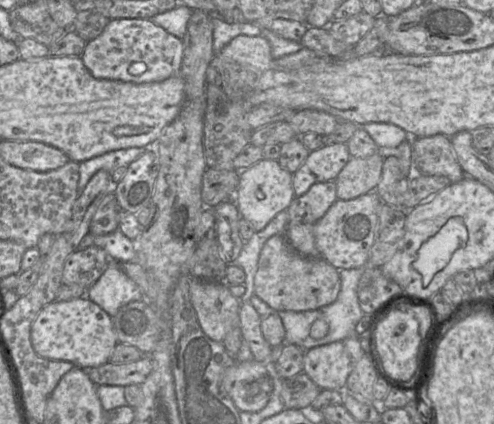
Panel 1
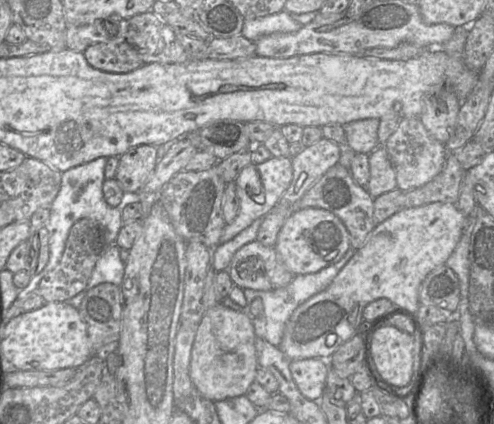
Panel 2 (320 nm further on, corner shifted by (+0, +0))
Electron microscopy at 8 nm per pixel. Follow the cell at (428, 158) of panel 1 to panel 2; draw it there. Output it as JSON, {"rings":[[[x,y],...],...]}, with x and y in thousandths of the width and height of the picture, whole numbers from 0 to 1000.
{"rings":[[[816,276],[806,302],[779,337],[802,406],[804,443],[816,453],[852,441],[877,425],[897,399],[907,356],[901,340],[877,323],[848,276]]]}

